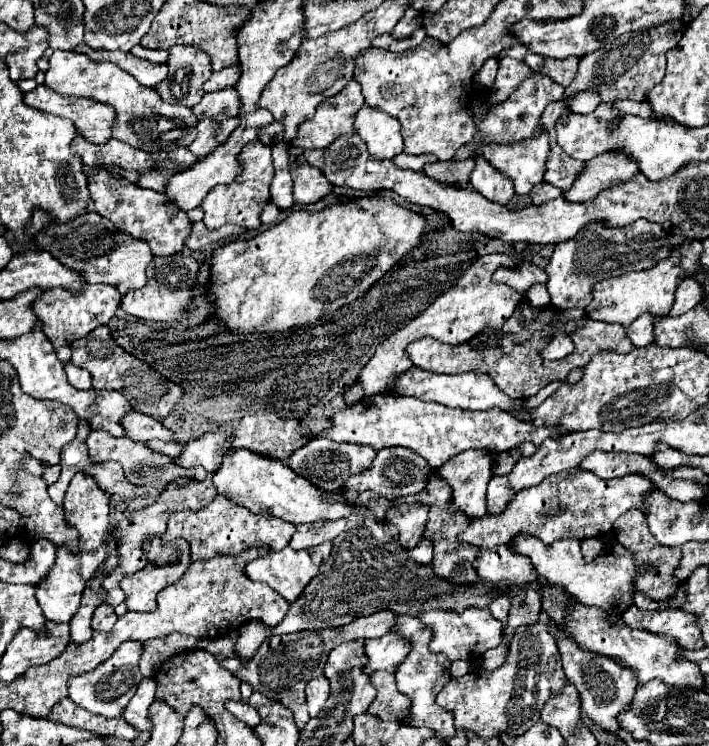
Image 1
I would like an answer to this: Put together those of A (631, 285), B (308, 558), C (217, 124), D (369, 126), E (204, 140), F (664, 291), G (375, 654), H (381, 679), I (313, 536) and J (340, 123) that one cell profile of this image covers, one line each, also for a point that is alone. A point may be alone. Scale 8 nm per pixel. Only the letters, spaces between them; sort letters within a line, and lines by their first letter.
A F
B
C E
D
G
H
I
J

